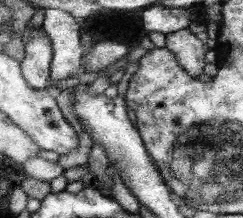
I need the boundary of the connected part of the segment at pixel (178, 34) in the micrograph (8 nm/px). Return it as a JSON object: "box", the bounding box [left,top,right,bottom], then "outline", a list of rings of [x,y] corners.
{"box":[165,26,207,78],"outline":[[[187,26],[182,30],[167,34],[165,38],[165,47],[192,78],[204,74],[204,66],[207,64],[204,56],[207,48]]]}

